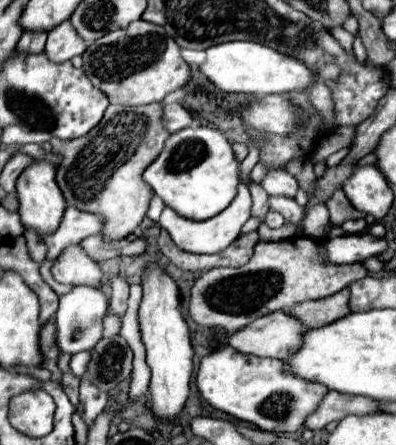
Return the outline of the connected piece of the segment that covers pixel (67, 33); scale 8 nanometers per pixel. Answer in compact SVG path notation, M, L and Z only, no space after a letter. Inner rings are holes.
M64 21L62 25L56 25L52 31L48 31L48 41L44 47L44 53L52 63L64 63L70 61L76 55L82 55L86 49L86 43L76 35L72 25Z

